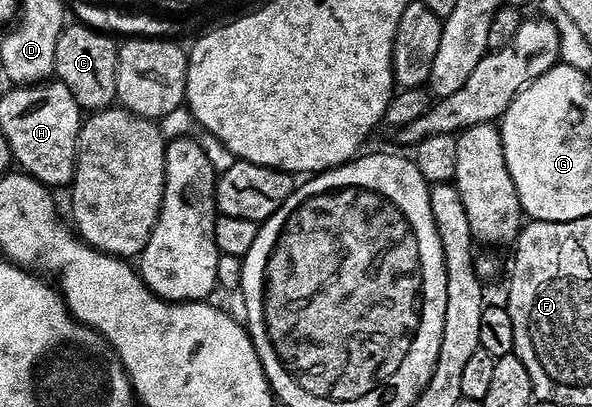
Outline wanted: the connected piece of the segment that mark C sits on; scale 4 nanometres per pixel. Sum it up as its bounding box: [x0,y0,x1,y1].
[55,23,118,111]

